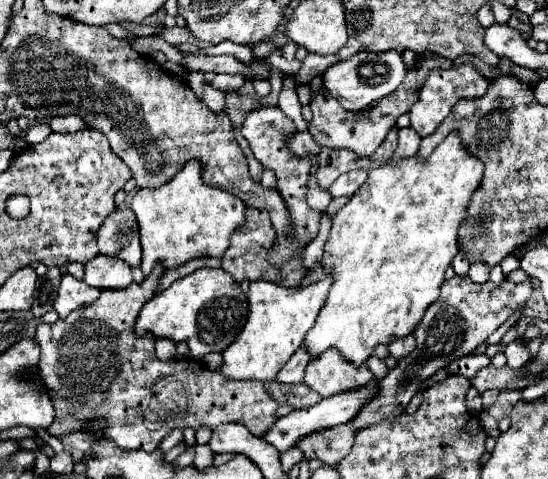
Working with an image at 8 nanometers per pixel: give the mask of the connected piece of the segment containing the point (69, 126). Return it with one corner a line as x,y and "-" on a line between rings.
62,116
62,118
52,118
50,128
60,134
72,134
72,132
84,130
86,124
78,116

